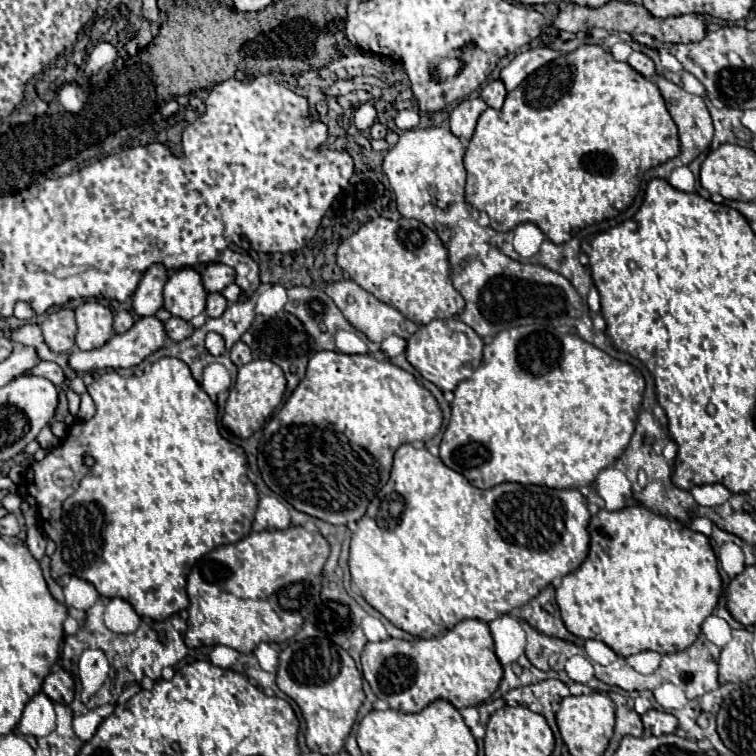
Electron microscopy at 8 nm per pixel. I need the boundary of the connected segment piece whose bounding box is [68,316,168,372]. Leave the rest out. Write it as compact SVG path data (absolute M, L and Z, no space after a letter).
M142 316L128 332L124 334L116 334L110 342L106 342L104 346L96 348L96 350L74 350L70 354L70 368L76 372L86 372L86 370L102 370L102 368L132 368L136 364L140 364L146 356L150 356L152 352L160 350L164 346L164 342L168 340L166 330L164 330L164 322L160 322L156 316Z

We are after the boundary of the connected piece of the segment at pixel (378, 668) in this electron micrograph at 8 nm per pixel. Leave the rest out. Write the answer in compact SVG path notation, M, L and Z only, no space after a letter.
M462 620L442 638L416 638L410 642L400 638L388 638L382 642L368 642L362 650L362 674L368 680L372 692L378 698L388 700L390 708L400 712L420 712L438 698L452 702L458 710L466 706L480 706L498 688L502 672L502 664L494 656L494 638L490 634L488 624L482 620Z

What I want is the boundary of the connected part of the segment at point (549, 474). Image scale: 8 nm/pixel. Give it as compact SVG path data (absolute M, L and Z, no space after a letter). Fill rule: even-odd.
M552 326L508 328L508 330L498 332L498 336L494 336L494 340L484 346L484 360L482 360L480 368L472 374L472 378L468 382L460 382L458 388L454 390L452 418L450 418L450 424L448 424L442 444L440 444L440 458L448 468L464 474L470 484L474 484L476 488L482 488L482 490L492 488L502 482L540 484L540 486L548 486L548 488L582 488L582 486L592 484L596 480L598 472L612 466L616 462L616 458L626 450L626 446L634 434L634 424L638 418L636 410L642 404L642 392L644 392L644 376L640 374L640 370L636 370L632 364L626 364L626 362L620 362L620 360L608 356L606 352L584 342L576 334L560 332Z

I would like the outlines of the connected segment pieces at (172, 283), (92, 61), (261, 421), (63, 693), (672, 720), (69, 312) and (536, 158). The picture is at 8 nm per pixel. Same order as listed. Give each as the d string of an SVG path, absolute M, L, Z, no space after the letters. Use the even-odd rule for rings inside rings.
M182 268L172 272L164 286L164 308L178 318L192 320L206 308L206 288L202 284L202 274L194 268Z
M98 42L98 44L94 46L94 50L90 52L90 58L88 58L86 66L84 66L84 76L90 78L90 76L96 74L104 64L114 62L116 56L118 56L116 46L108 44L108 42Z
M252 360L244 364L238 370L236 384L226 400L226 412L222 424L230 428L238 438L252 436L256 430L260 430L266 424L270 414L278 408L278 404L284 398L284 392L286 392L286 378L278 364L274 364L272 360Z
M58 668L46 676L42 690L50 700L54 700L58 704L70 704L74 700L74 690L76 690L74 678L66 670Z
M654 708L648 710L646 714L642 714L642 722L644 722L644 728L650 730L654 736L670 734L678 726L676 716L668 714L668 712L662 712L662 710L654 710Z
M60 308L42 322L42 332L54 352L70 352L76 346L76 320L72 308Z
M582 44L578 46L574 52L570 54L562 54L558 56L556 60L548 62L546 66L538 68L534 74L530 74L516 90L508 92L506 100L504 100L504 106L500 110L494 110L494 108L486 108L476 124L476 132L468 144L468 150L466 150L466 156L464 156L464 166L468 170L468 180L466 180L466 198L470 202L472 208L476 208L478 212L486 212L490 216L490 226L494 230L502 230L502 232L508 232L512 230L514 226L518 226L520 222L532 222L536 224L554 244L562 244L566 240L570 240L578 230L586 228L586 226L592 226L592 224L598 224L602 220L608 220L608 218L616 218L620 212L624 212L634 196L638 194L638 188L640 188L640 180L644 176L646 170L650 170L652 166L658 166L658 164L664 164L666 160L674 158L674 166L684 166L684 164L690 164L698 154L702 154L704 150L708 150L710 142L712 142L712 134L714 134L714 128L712 128L712 118L710 118L710 112L708 112L708 106L706 106L706 100L704 96L696 96L696 94L688 94L682 86L666 80L664 76L660 74L654 74L652 80L644 78L642 74L634 72L634 68L630 68L628 62L618 62L612 58L612 54L608 50L604 50L602 46L598 44Z

